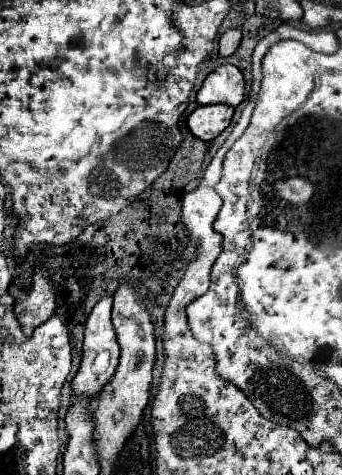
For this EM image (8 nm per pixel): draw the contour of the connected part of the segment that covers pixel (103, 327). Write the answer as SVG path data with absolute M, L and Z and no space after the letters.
M104 296L94 310L90 312L88 320L86 320L86 330L84 330L84 348L82 348L82 364L78 374L72 380L72 390L76 396L84 396L84 394L98 394L102 390L102 386L114 376L116 366L118 366L118 356L120 356L120 348L116 342L116 332L112 328L112 320L110 320L110 312L112 312L112 296Z

